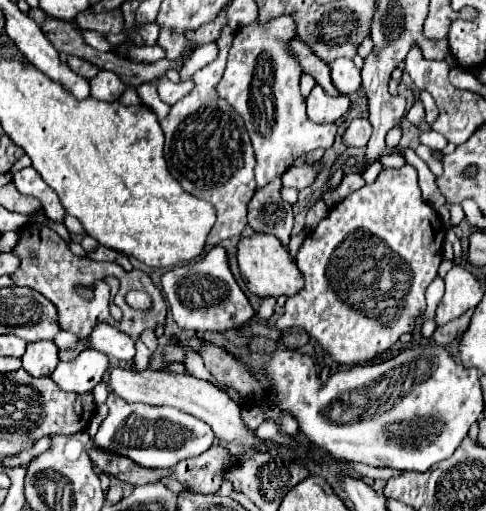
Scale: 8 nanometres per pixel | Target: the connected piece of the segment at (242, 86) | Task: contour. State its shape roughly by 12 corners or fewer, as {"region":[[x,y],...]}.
{"region":[[295,22],[237,30],[217,94],[245,120],[257,190],[335,124],[313,124]]}

